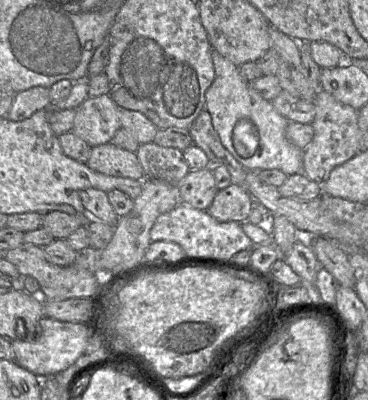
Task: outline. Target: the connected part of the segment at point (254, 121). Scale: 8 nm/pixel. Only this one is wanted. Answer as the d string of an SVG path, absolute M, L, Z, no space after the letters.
M217 51L211 53L215 69L215 79L205 94L205 109L211 116L214 130L222 145L247 171L263 171L278 169L287 176L299 174L303 168L303 150L291 144L285 136L289 121L279 114L271 101L265 100L250 87L240 75L239 67L220 55Z

